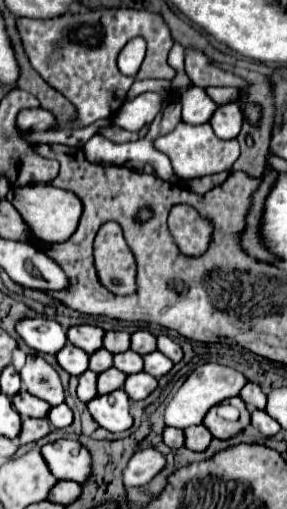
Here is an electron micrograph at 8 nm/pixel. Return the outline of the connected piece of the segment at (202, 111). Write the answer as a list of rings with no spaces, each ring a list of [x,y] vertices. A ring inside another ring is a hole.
[[[188,87],[184,91],[184,97],[182,97],[182,119],[186,123],[192,125],[206,123],[216,109],[218,109],[218,103],[214,103],[204,89]]]

